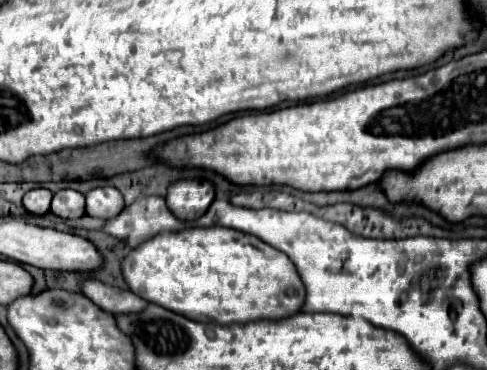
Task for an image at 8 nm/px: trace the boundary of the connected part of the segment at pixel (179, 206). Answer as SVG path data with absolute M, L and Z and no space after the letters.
M176 181L168 189L166 205L182 221L192 221L206 213L208 205L214 201L214 185L208 181Z

